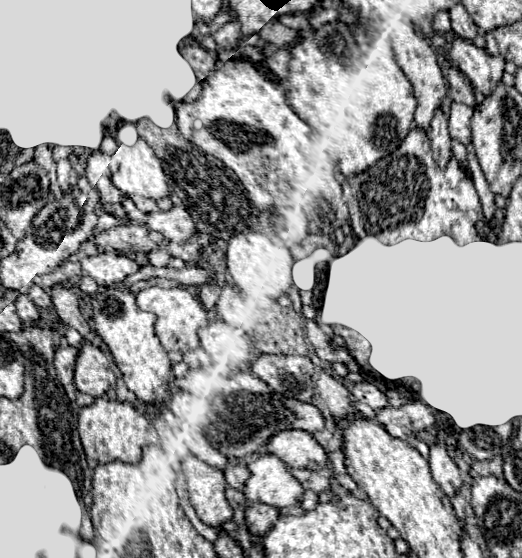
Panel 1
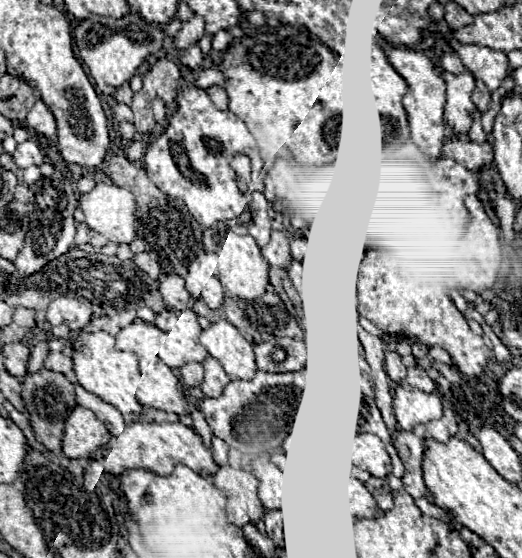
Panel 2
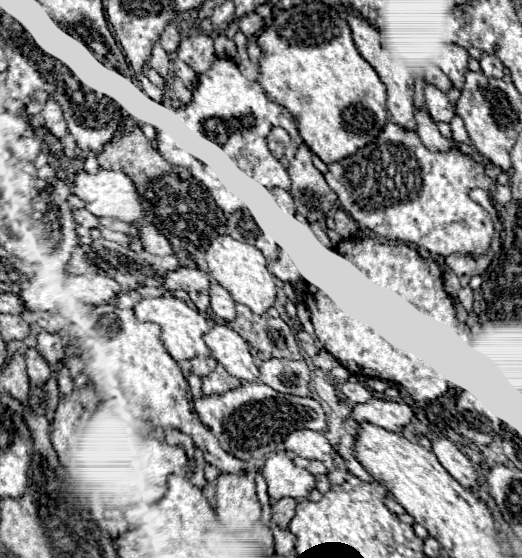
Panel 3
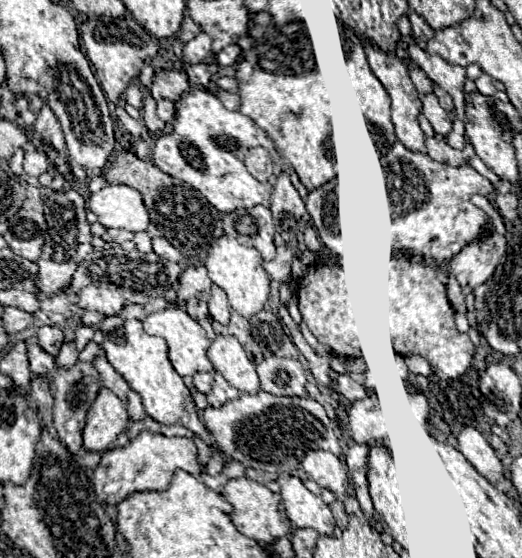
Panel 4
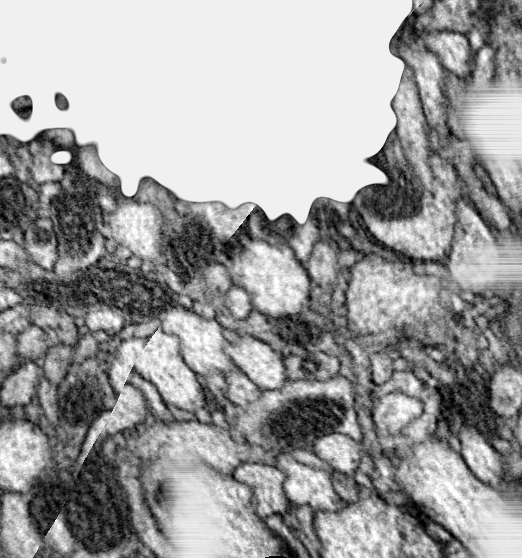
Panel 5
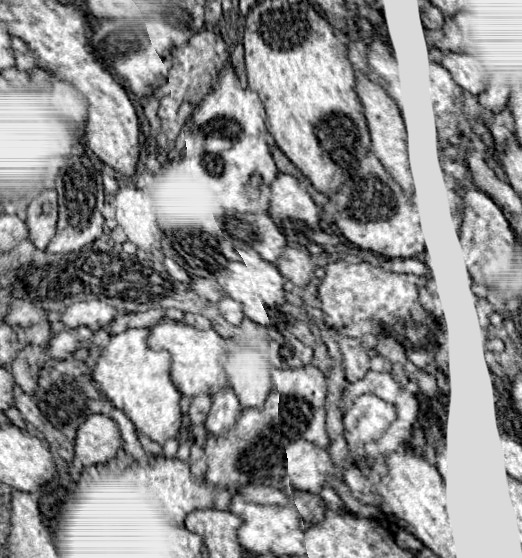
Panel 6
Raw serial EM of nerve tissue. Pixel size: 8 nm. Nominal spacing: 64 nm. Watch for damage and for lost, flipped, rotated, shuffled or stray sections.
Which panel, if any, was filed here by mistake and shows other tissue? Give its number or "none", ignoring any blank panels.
none

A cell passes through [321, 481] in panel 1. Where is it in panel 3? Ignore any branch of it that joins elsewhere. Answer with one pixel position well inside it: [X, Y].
[318, 469]

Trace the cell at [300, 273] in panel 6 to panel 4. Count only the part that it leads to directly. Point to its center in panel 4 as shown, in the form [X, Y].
[280, 268]

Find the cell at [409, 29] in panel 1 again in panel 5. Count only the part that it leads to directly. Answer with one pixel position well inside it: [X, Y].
[411, 130]

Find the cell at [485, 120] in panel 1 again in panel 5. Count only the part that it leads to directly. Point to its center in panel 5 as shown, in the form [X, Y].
[513, 186]

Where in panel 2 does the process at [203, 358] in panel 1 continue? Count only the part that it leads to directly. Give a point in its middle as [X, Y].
[192, 373]

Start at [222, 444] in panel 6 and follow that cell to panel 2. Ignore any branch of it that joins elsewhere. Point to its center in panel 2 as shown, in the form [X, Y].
[255, 417]

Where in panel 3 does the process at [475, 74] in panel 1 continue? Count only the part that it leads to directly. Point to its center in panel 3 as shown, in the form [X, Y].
[451, 59]

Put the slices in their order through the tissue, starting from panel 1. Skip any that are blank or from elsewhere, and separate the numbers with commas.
1, 3, 4, 2, 5, 6

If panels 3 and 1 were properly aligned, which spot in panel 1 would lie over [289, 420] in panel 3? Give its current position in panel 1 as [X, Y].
[283, 420]

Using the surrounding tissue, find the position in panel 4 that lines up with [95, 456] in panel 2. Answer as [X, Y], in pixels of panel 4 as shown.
[113, 448]

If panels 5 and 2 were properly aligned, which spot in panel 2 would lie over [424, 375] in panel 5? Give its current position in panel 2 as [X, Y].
[437, 375]

